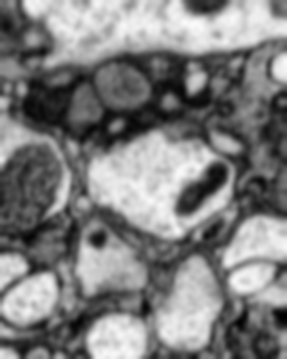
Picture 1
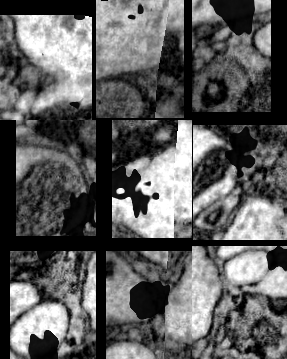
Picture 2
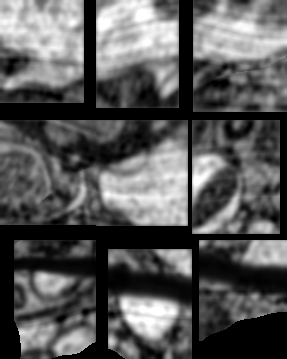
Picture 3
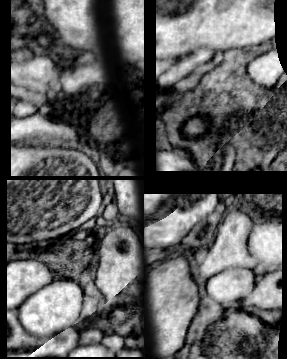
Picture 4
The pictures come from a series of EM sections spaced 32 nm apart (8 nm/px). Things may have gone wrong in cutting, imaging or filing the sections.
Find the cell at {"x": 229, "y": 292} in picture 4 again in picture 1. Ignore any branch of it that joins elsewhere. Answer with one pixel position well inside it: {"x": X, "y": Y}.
{"x": 252, "y": 278}

